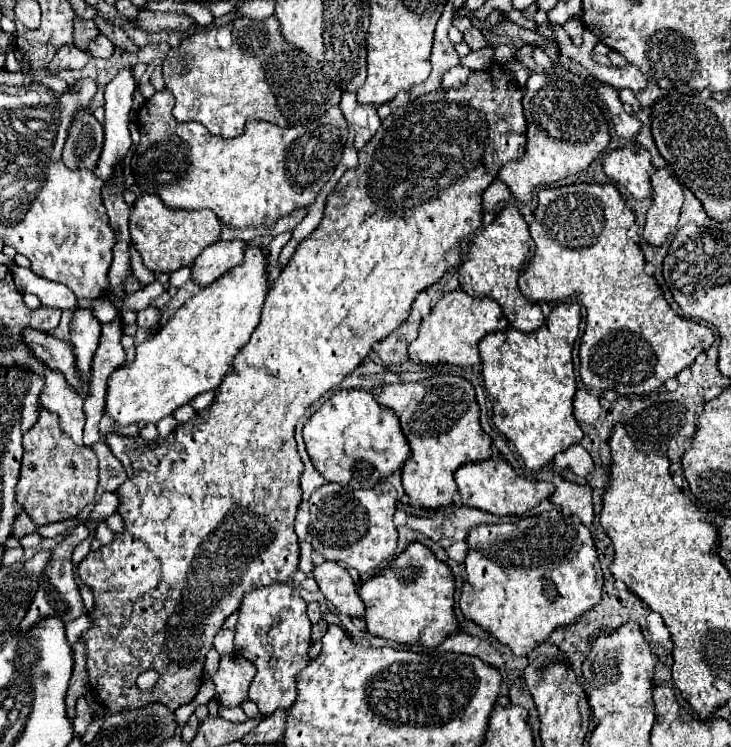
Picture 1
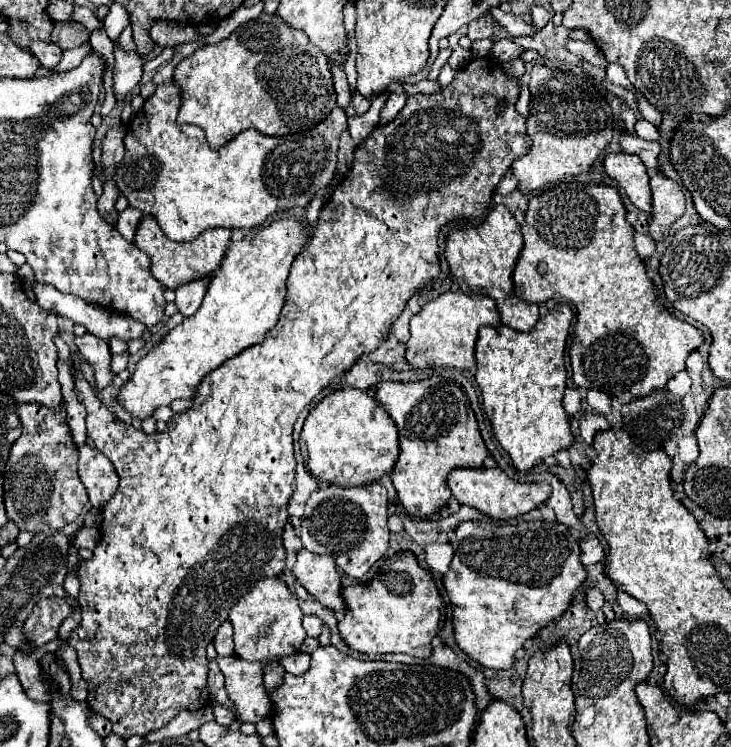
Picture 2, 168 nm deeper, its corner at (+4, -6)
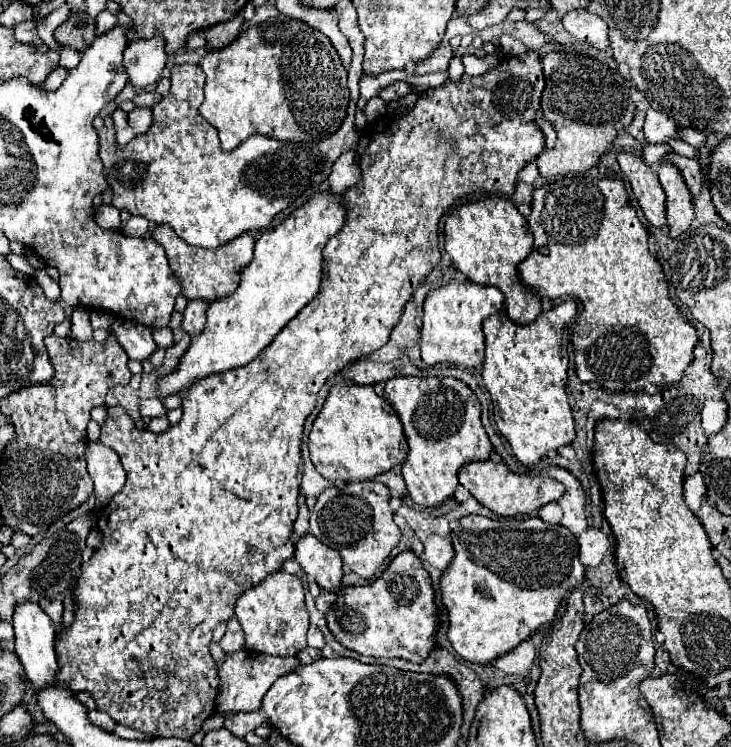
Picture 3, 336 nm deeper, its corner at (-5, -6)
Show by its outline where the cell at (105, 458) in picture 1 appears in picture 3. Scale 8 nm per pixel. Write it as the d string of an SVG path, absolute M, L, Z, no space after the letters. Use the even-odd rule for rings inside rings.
M90 442L86 448L88 472L94 480L96 506L102 508L116 492L124 488L126 472L120 464L118 454L112 448L106 448L102 442Z

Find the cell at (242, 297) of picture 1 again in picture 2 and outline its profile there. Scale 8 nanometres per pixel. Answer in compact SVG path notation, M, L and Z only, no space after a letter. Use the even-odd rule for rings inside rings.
M297 218L271 222L267 228L251 230L241 240L237 240L237 242L233 240L229 244L229 250L227 250L221 266L215 270L215 276L207 288L201 308L191 318L185 318L179 326L169 330L163 336L163 340L159 344L155 344L137 362L133 376L121 386L117 402L123 406L123 410L127 410L131 416L135 416L139 420L145 420L145 418L153 416L153 412L159 406L171 406L171 402L177 398L191 400L197 394L197 388L205 374L219 368L225 360L233 358L243 348L261 342L279 318L283 298L285 298L285 280L289 274L291 262L301 252L305 242L307 242L307 226Z

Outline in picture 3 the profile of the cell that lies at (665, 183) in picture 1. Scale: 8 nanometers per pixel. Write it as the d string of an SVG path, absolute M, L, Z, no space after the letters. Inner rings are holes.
M670 162L658 168L658 178L666 192L666 218L668 218L670 236L676 238L682 232L686 232L694 220L692 194L686 188L686 182L680 170Z

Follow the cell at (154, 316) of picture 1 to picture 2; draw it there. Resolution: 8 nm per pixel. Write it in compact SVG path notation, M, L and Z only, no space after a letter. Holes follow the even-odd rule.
M33 284L33 292L35 292L35 298L37 298L37 304L43 308L43 310L49 310L49 312L55 312L59 316L65 316L69 320L73 320L75 324L83 324L87 328L89 334L97 334L99 338L111 338L111 336L117 336L121 340L131 340L131 338L141 338L143 330L145 330L145 324L133 320L129 314L107 314L101 306L95 306L95 304L87 304L83 302L81 298L73 296L73 294L63 294L59 292L57 288L53 286L43 286L43 284Z

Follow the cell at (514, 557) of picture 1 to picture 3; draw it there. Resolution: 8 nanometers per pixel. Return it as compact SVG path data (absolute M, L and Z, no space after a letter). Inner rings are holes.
M470 514L458 520L458 528L456 524L452 526L450 536L454 544L454 560L440 576L440 592L450 620L448 640L456 654L468 662L488 664L494 658L514 650L538 626L552 622L562 598L584 580L584 566L578 560L576 536L560 524L546 524L540 518L494 520Z

